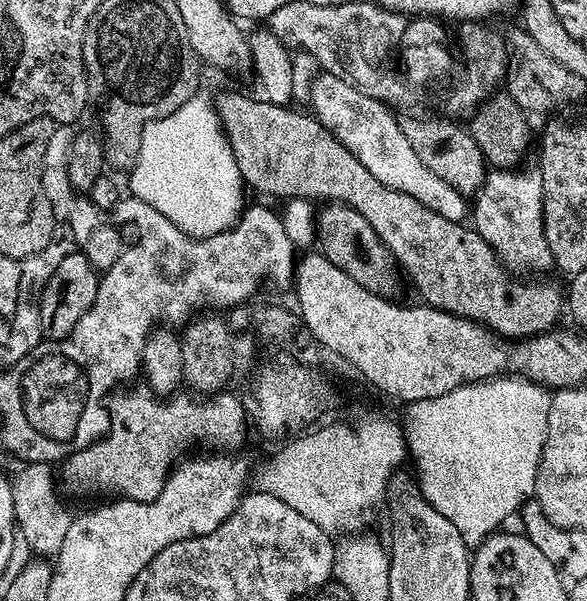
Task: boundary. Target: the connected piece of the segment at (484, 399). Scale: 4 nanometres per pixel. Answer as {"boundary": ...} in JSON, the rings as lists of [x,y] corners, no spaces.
{"boundary":[[[496,376],[458,386],[440,397],[411,402],[406,413],[406,441],[416,463],[423,497],[452,521],[470,549],[494,533],[526,500],[535,496],[537,467],[544,446],[551,394],[521,376]]]}

